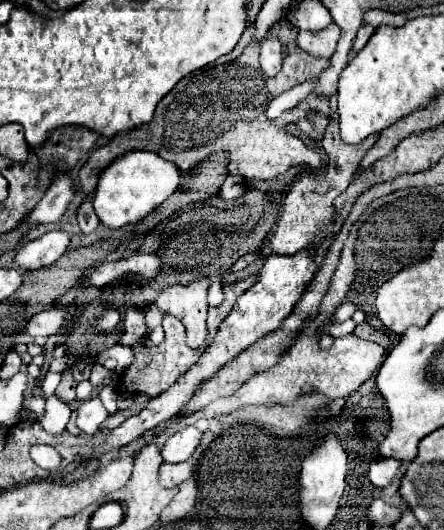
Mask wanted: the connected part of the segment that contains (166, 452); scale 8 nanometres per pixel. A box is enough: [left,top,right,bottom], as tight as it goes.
[162,426,204,462]

